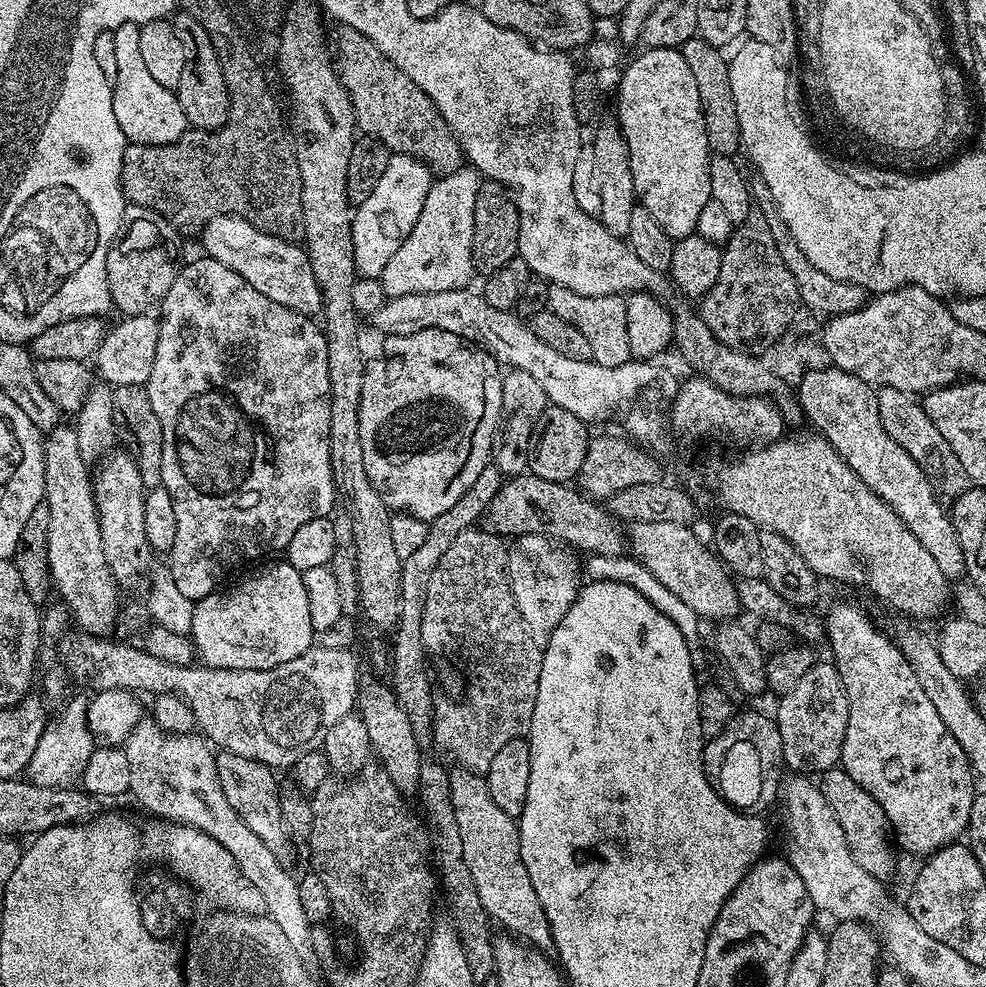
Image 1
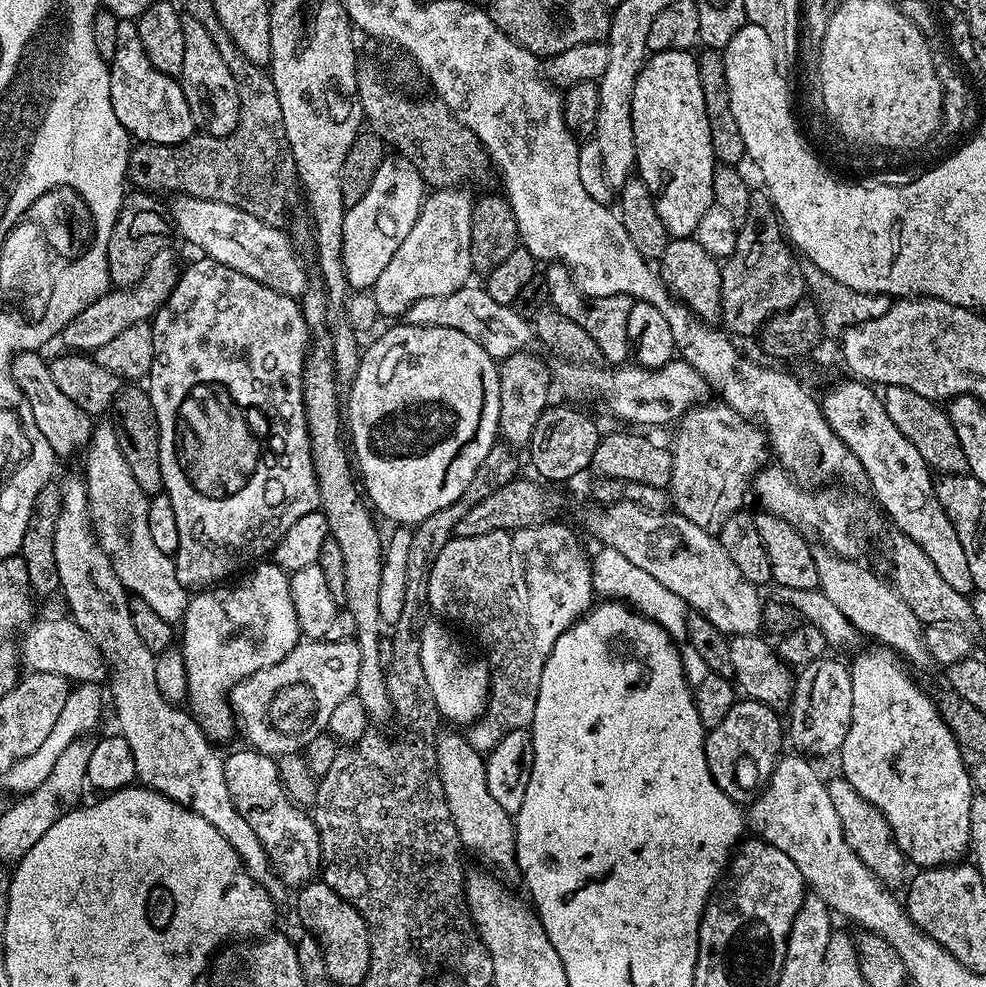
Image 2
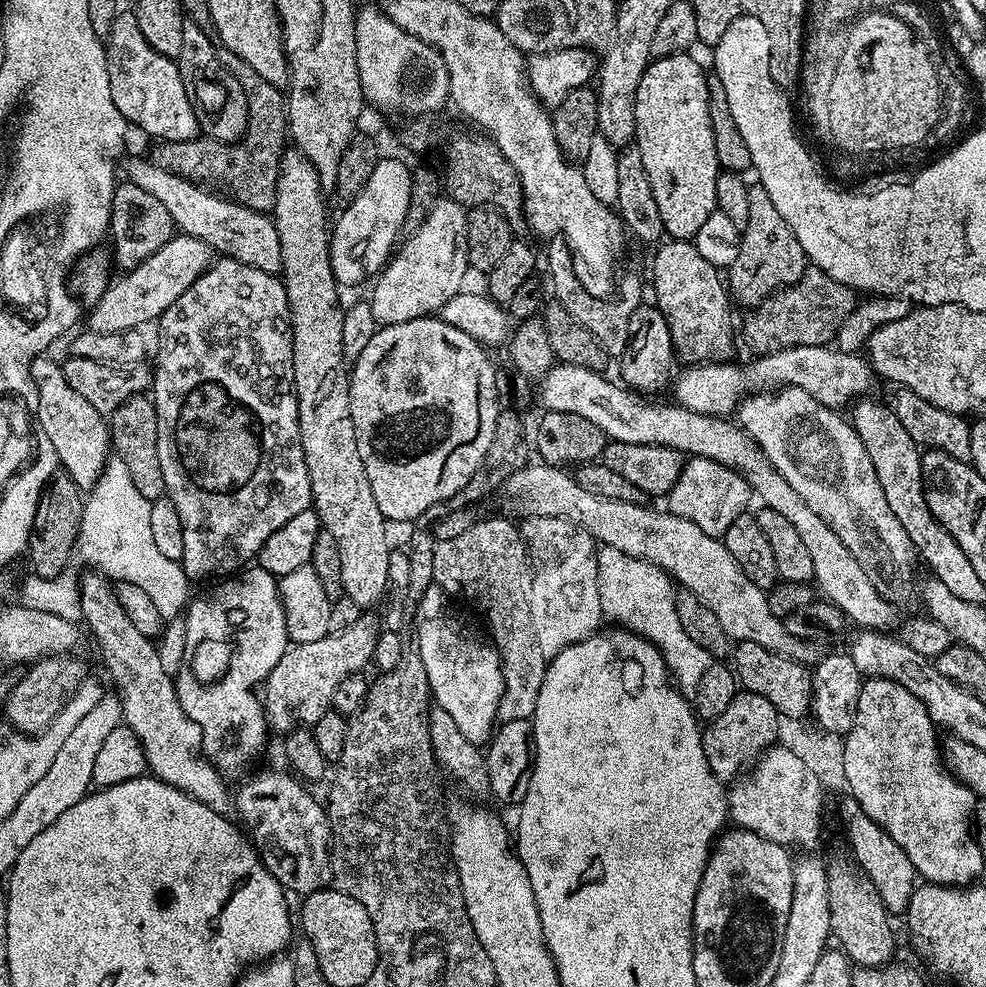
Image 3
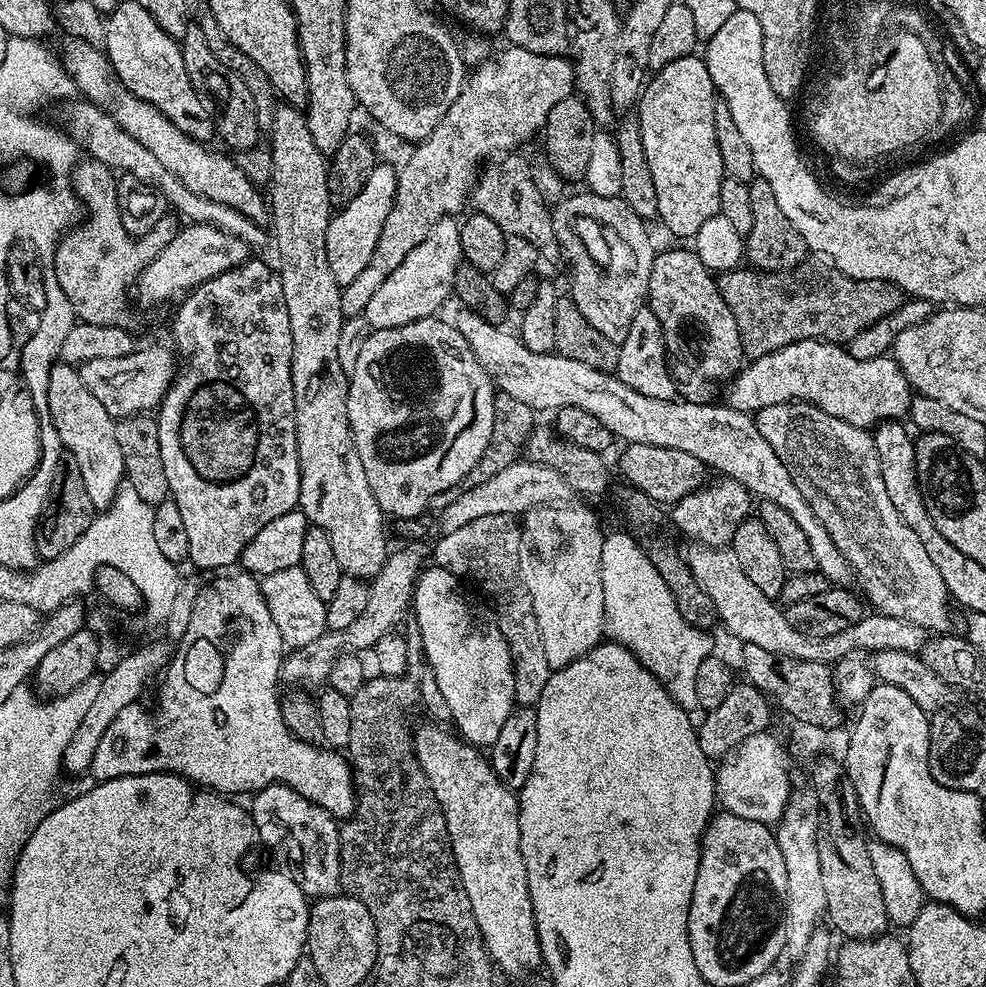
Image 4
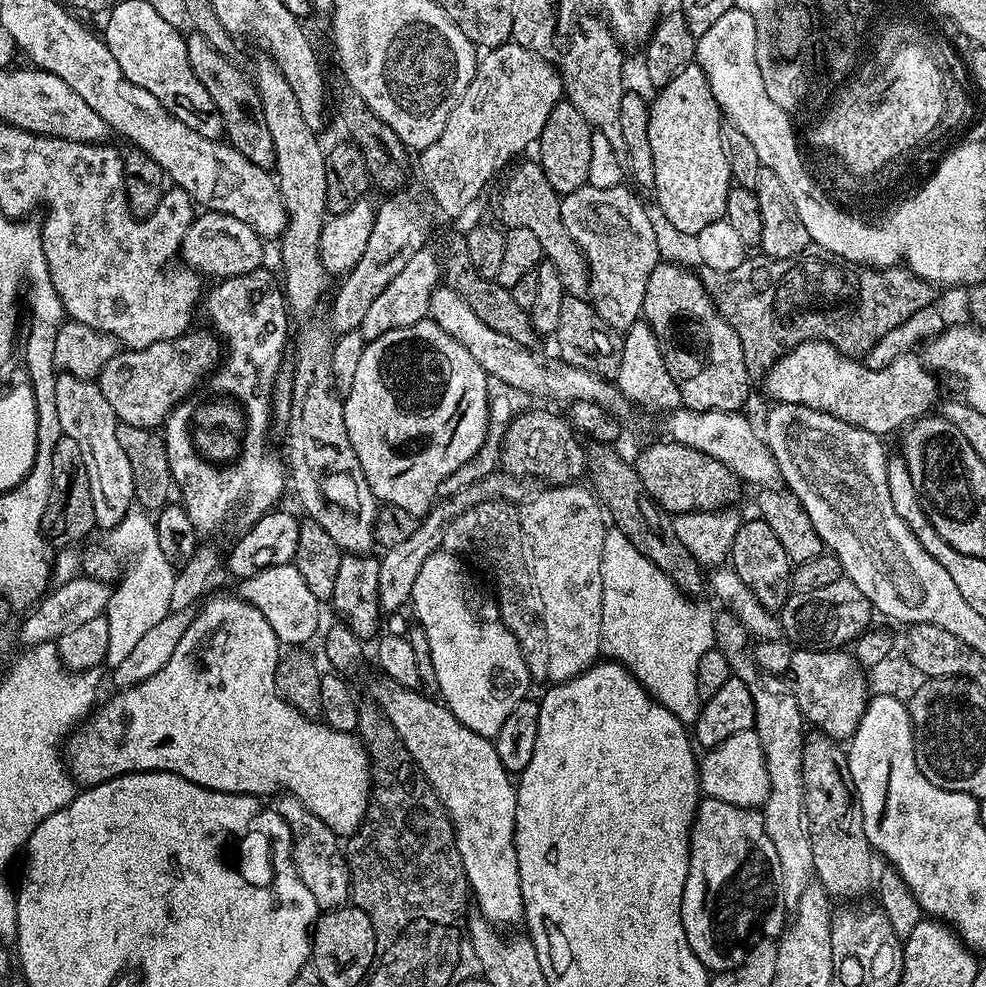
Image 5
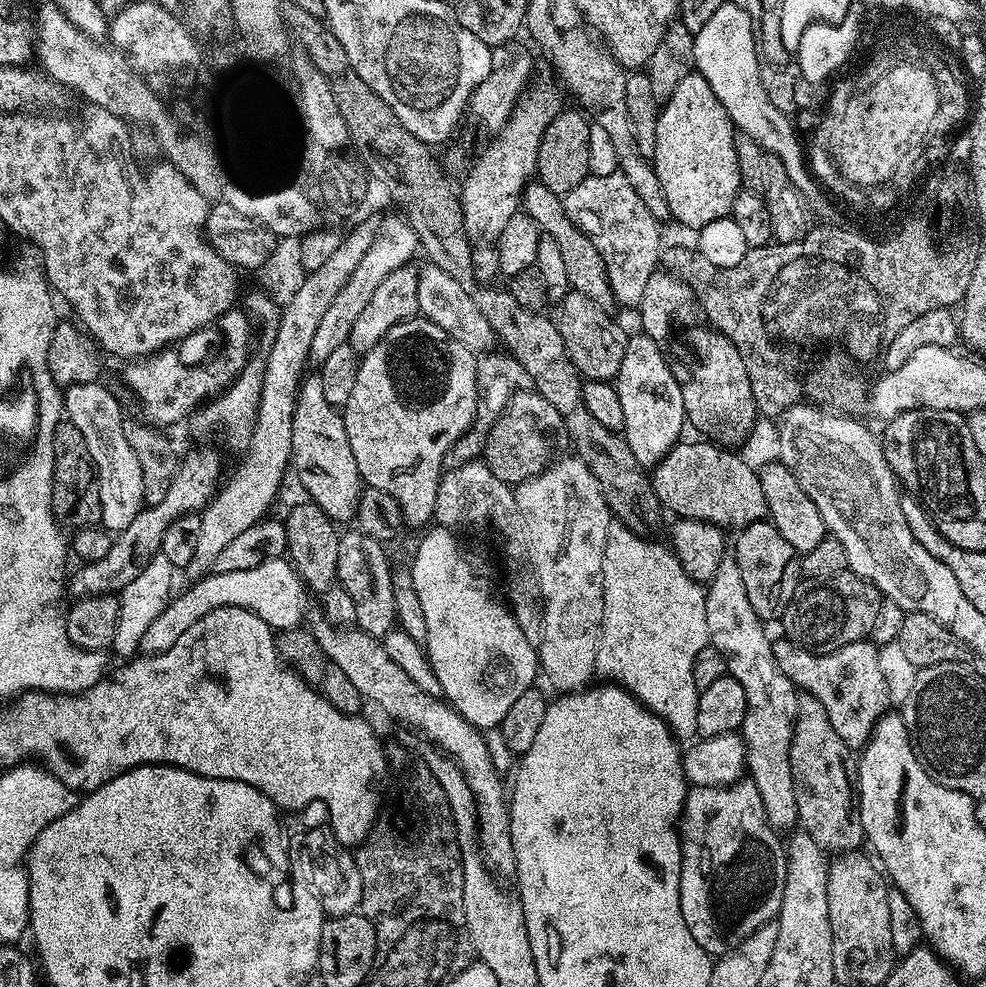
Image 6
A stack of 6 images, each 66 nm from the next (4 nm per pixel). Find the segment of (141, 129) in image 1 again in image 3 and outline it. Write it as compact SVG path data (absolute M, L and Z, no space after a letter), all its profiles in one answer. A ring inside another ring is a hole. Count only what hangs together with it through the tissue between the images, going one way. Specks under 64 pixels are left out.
M121 11L114 18L113 28L106 39L106 55L108 73L110 74L110 98L114 98L114 106L124 115L129 125L141 128L148 136L157 136L157 141L194 140L200 132L200 119L196 116L196 105L190 95L190 88L180 73L179 63L171 56L158 54L154 46L142 36L135 15L131 11Z

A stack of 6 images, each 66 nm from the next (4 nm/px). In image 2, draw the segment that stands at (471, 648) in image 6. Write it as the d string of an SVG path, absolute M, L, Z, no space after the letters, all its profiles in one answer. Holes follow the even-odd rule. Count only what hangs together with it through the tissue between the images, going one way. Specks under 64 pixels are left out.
M425 619L420 629L422 671L426 673L430 694L434 694L434 702L445 721L471 724L484 712L487 704L490 679L488 665L483 659L467 660L459 642L452 637L453 629L439 619L431 619Z

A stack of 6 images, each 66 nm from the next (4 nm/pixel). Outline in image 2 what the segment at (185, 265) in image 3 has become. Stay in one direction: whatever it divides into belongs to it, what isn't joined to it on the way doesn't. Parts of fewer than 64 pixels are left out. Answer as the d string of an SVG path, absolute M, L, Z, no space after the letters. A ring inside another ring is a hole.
M162 251L152 259L144 275L132 287L114 288L107 291L102 297L98 297L90 306L86 306L81 314L71 319L66 327L60 330L63 342L72 352L91 353L100 346L110 342L116 334L126 330L131 324L139 324L151 319L157 309L168 300L173 286L180 273L171 251Z

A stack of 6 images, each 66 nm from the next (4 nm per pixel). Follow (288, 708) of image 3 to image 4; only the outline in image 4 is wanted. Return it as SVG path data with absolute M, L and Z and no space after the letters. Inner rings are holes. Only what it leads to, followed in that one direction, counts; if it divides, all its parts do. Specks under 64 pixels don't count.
M409 541L406 544L398 550L393 549L383 564L382 570L371 579L366 610L362 610L358 622L353 622L344 632L327 631L314 642L310 642L310 646L302 646L285 655L282 661L283 683L292 684L288 686L308 686L304 684L320 683L323 685L328 679L332 663L335 662L337 655L345 650L375 649L378 638L382 638L382 634L391 632L397 627L396 622L411 607L416 580L424 563L431 555L431 547L427 541Z

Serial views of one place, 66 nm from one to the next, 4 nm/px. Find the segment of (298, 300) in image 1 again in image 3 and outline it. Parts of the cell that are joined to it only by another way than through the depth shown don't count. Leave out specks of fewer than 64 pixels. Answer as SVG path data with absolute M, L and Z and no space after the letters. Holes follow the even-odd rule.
M148 158L130 161L126 176L134 186L140 186L166 206L172 223L181 233L208 243L217 253L254 266L258 270L266 270L273 274L281 271L282 246L278 246L276 221L271 215L255 212L253 208L248 208L244 204L237 204L227 195L215 196L212 193L215 191L201 186L197 181L168 172L153 164Z

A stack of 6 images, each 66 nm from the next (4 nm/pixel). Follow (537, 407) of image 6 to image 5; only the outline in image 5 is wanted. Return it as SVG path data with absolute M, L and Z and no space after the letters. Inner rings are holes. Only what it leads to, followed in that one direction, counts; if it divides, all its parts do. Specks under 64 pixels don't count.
M529 407L510 422L500 451L500 468L511 476L542 476L553 485L570 484L585 475L588 458L581 437L563 415L555 416L544 408Z

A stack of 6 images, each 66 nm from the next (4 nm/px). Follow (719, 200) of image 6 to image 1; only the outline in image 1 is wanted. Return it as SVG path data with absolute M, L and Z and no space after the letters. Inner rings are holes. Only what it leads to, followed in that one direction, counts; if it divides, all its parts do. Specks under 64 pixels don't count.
M645 47L643 51L619 73L614 120L628 147L639 203L654 214L654 222L673 241L678 241L695 233L698 213L712 200L704 111L690 62L681 49Z

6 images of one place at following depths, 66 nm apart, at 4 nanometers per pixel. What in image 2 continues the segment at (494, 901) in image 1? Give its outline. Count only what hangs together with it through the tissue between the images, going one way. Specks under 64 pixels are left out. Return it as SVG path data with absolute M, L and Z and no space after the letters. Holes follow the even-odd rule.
M443 732L436 736L436 765L442 790L446 794L446 806L450 806L461 845L467 851L469 848L484 863L481 865L487 866L505 881L517 879L516 826L509 812L502 810L502 806L498 806L497 800L490 795L490 786L486 786L485 757L470 746L465 735Z

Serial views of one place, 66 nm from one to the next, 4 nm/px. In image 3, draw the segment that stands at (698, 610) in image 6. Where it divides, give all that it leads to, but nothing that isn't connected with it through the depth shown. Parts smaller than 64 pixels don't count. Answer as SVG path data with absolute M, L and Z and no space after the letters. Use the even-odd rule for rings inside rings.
M601 547L598 558L598 598L600 611L605 621L621 628L627 628L635 636L644 636L662 654L668 667L668 675L680 693L690 698L698 690L702 674L714 663L710 653L691 641L678 622L676 593L673 581L663 569L648 561L631 557L611 547Z

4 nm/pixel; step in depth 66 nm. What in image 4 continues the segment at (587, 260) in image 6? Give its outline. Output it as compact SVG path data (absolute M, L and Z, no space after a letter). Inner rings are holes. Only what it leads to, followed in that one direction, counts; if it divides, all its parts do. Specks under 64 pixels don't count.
M504 154L483 165L477 175L476 185L472 187L470 204L475 211L486 214L486 218L498 222L505 236L526 238L547 260L560 260L562 253L556 237L556 225L553 213L544 205L545 193L536 183L534 168L531 168L520 154Z

